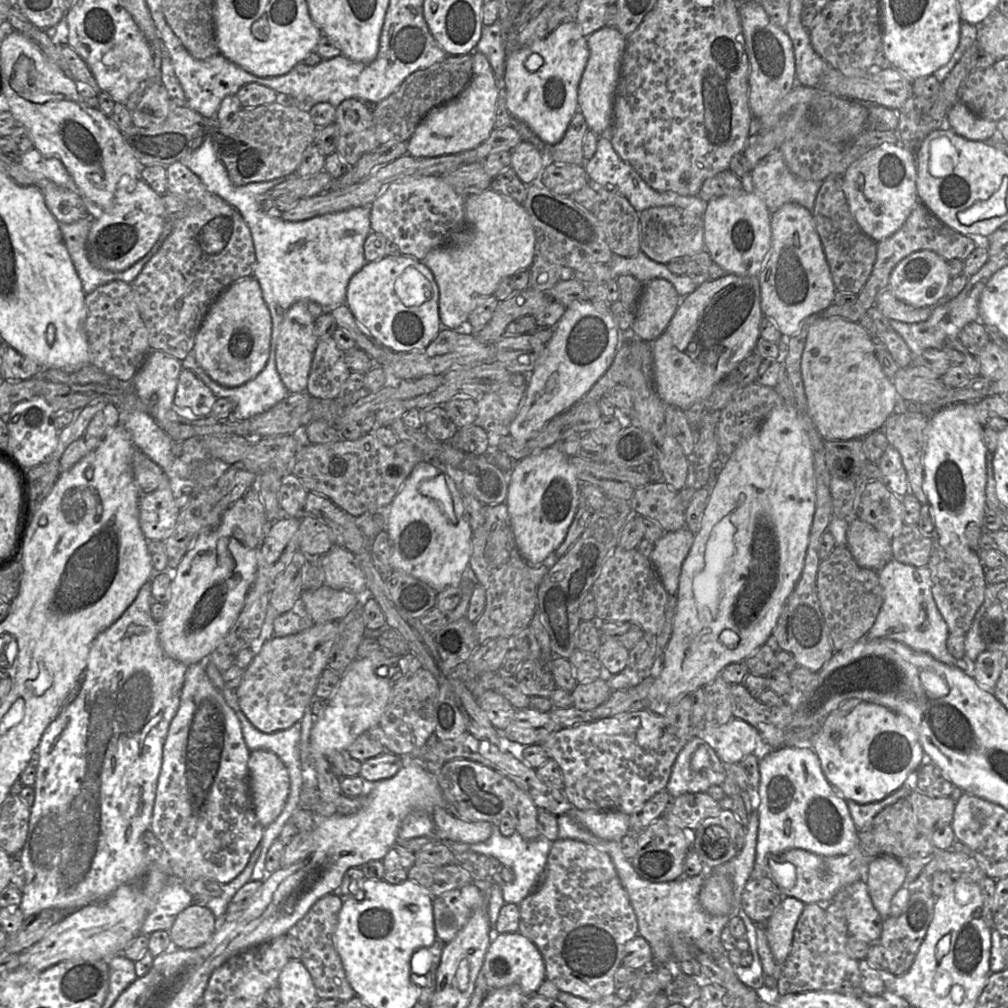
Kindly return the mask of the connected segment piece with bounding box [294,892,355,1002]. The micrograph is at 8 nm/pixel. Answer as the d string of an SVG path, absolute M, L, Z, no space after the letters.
M330 893L314 903L306 915L294 927L301 949L301 962L310 973L319 999L336 999L342 1002L355 996L349 984L340 956L336 950L335 932L338 925L339 912L343 905L337 893Z

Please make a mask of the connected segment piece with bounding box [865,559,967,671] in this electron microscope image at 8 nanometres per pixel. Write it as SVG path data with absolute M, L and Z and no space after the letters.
M892 559L876 572L883 588L884 601L874 625L865 637L901 642L913 650L928 653L950 667L965 671L967 663L964 658L955 659L947 649L950 632L933 597L929 567L915 567Z

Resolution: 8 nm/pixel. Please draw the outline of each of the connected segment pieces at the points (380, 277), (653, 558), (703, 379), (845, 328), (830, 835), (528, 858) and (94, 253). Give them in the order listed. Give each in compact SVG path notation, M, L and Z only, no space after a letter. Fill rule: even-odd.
M384 256L366 263L350 278L345 304L371 335L393 352L423 350L441 331L438 285L429 268L411 256Z
M684 527L664 532L654 543L649 560L669 596L677 593L681 567L693 544L694 535Z
M726 274L704 282L686 297L681 297L667 328L652 342L654 388L658 396L666 405L676 406L683 411L701 405L714 386L754 351L763 317L758 276Z
M818 317L810 325L801 358L801 374L808 414L824 441L862 439L871 432L882 431L899 399L892 380L880 366L865 329L859 322L841 317Z
M787 746L768 751L759 759L759 771L759 824L751 879L767 877L770 857L777 856L789 849L798 848L830 857L846 855L860 848L859 830L851 818L847 800L826 779L819 758L812 748Z
M493 824L491 836L485 842L470 844L442 840L441 844L451 849L454 854L471 851L486 857L495 857L503 866L513 869L515 873L514 881L511 883L503 882L499 884L499 886L506 904L519 905L530 893L532 893L535 887L541 884L553 842L541 835L535 840L527 841L517 831L505 837L501 834L498 825Z
M143 179L131 192L119 188L113 205L95 219L89 231L87 255L90 262L101 269L120 272L142 259L159 239L166 223L162 196Z

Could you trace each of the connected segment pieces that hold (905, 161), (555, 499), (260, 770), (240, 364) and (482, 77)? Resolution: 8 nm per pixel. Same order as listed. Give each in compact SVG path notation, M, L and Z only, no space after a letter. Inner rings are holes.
M899 142L883 143L852 163L843 174L843 191L861 230L879 242L894 234L919 201L915 156Z
M554 447L514 463L505 503L516 546L531 566L543 564L565 539L578 508L580 484L569 456Z
M251 751L248 761L252 805L259 822L267 827L282 812L290 789L286 766L273 752Z
M254 276L226 288L212 303L197 332L193 351L206 374L225 387L253 380L265 367L270 353L272 320Z
M473 52L472 78L453 100L431 109L407 141L407 154L413 157L436 157L471 150L484 142L494 129L498 88L487 58Z

